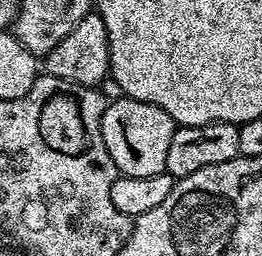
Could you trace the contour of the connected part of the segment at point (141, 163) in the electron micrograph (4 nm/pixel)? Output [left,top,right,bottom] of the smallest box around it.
[101,97,177,177]

